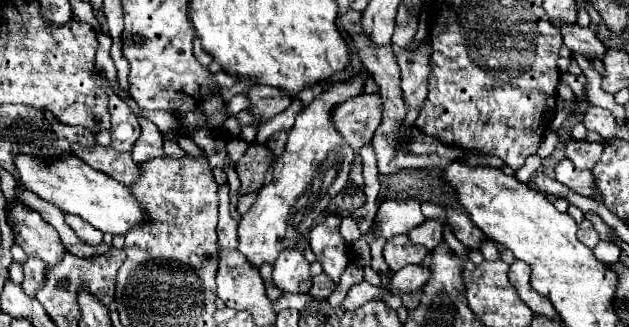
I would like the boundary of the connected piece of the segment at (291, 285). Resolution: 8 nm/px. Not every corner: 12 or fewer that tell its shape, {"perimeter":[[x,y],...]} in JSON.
{"perimeter":[[293,248],[275,260],[273,282],[289,294],[311,288],[309,262]]}

